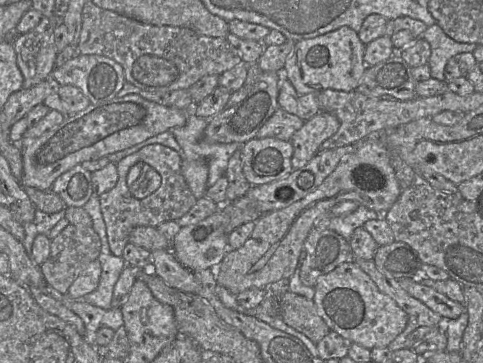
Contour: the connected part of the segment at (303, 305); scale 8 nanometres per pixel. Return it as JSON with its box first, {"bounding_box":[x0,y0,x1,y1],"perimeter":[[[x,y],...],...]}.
{"bounding_box":[278,291,331,344],"perimeter":[[[287,291],[278,296],[279,315],[295,330],[305,334],[317,344],[331,330],[319,316],[313,300]]]}

